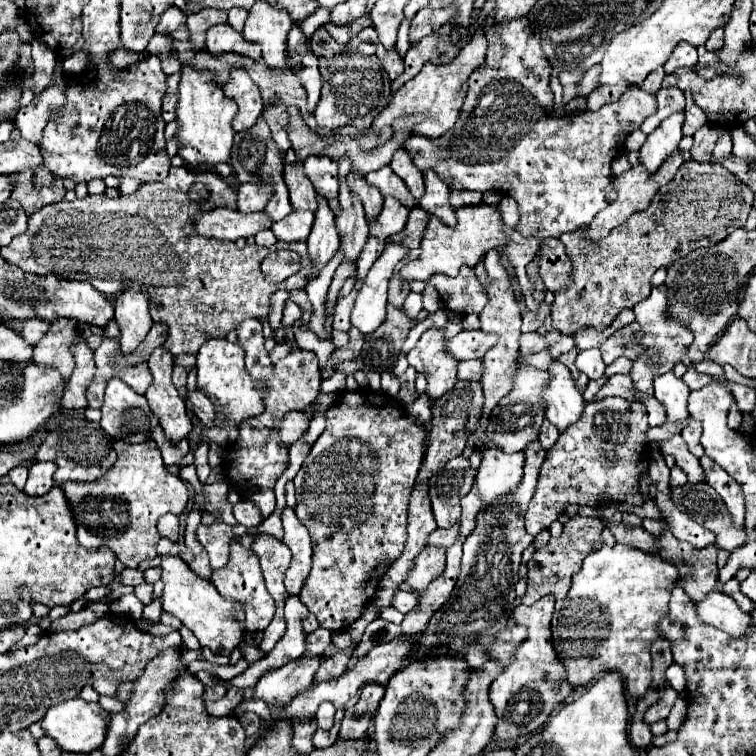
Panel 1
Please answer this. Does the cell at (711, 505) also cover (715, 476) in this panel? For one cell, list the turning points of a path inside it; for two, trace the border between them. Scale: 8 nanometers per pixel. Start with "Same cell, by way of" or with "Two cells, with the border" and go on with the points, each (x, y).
Two cells, with the border (705, 482), (715, 489), (721, 500), (724, 500), (729, 514), (733, 517), (733, 524), (738, 527), (744, 526)

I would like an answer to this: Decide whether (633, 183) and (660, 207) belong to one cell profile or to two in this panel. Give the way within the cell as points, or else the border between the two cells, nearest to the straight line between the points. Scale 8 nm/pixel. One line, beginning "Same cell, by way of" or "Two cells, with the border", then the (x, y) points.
Two cells, with the border (620, 225), (629, 221), (629, 218), (634, 213), (646, 210), (652, 199), (656, 196), (656, 193), (674, 178), (678, 170)

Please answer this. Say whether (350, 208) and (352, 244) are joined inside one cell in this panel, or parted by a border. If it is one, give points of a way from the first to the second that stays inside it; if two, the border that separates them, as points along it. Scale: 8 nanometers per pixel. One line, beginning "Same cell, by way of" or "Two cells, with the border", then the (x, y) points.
Same cell, by way of (350, 226)

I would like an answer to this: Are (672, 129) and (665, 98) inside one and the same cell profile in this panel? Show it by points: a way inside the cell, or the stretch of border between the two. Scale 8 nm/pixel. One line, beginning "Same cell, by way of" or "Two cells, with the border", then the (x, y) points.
Two cells, with the border (648, 134), (653, 133), (658, 128), (658, 125), (661, 125), (668, 117), (671, 117), (673, 114), (679, 112), (684, 112)

